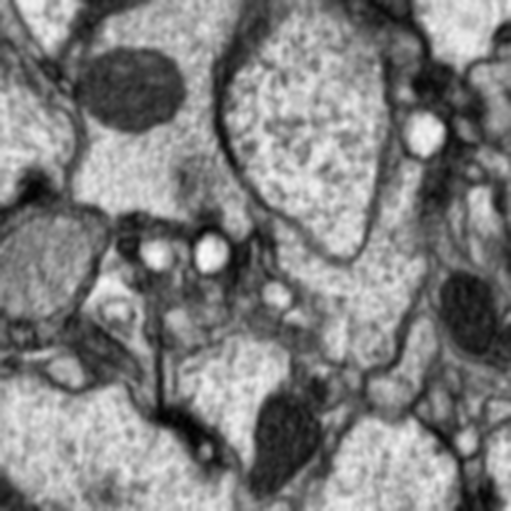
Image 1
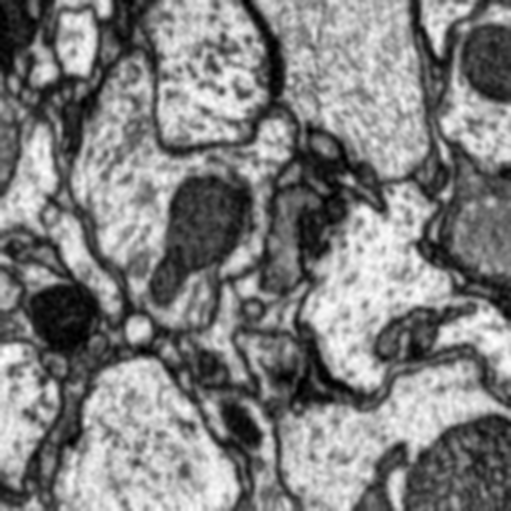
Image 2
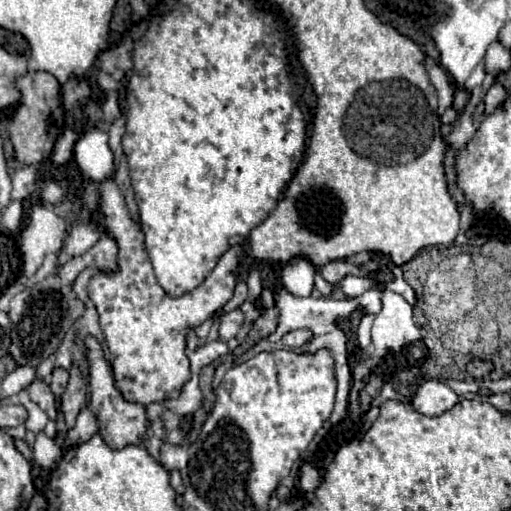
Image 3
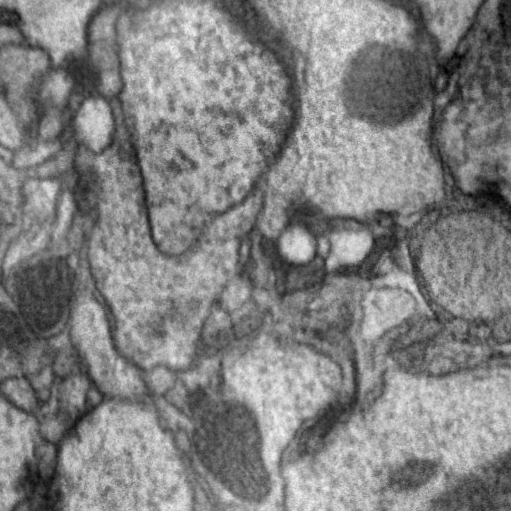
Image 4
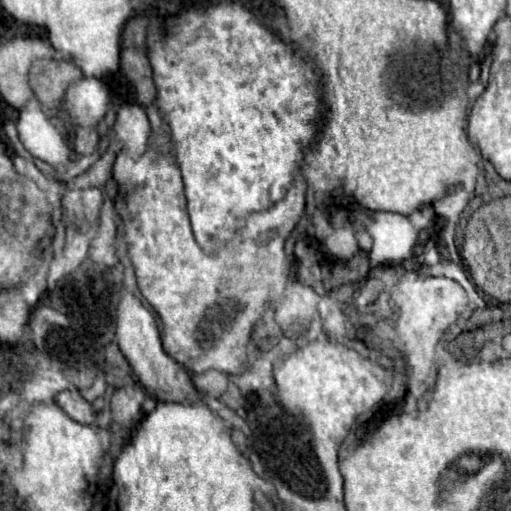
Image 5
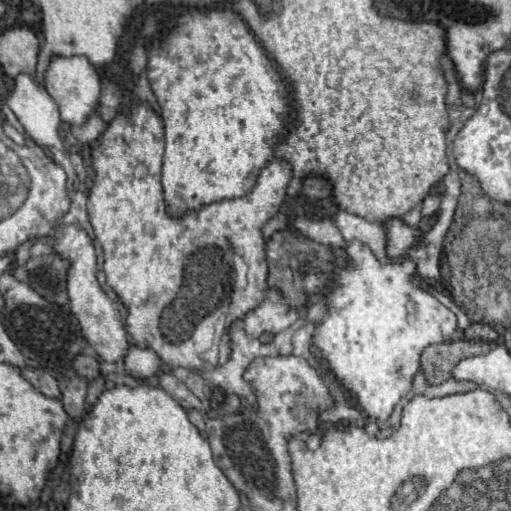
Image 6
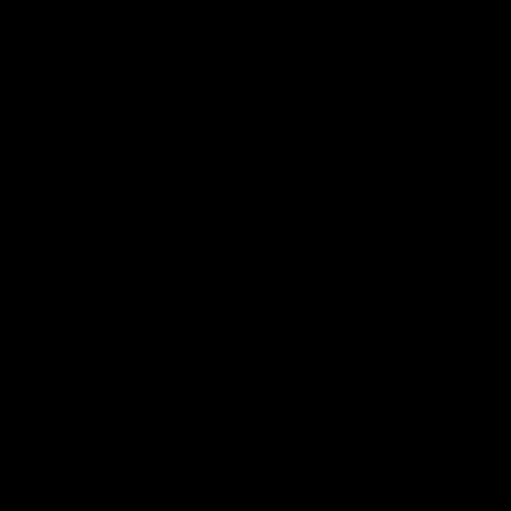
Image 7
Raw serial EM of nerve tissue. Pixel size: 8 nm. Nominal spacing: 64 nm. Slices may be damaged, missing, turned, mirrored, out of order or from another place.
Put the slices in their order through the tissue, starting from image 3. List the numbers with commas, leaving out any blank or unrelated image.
3, 1, 4, 5, 6, 2

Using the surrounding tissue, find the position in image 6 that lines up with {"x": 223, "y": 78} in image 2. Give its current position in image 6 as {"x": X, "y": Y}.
{"x": 232, "y": 123}

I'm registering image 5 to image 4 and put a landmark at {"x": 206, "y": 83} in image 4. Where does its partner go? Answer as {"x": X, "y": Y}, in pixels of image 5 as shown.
{"x": 240, "y": 85}

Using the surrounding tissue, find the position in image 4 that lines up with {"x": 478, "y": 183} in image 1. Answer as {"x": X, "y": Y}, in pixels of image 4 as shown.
{"x": 45, "y": 179}

